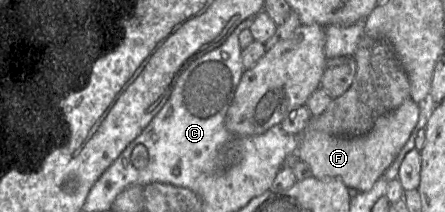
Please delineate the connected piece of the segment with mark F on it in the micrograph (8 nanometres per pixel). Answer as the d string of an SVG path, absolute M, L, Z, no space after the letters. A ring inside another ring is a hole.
M411 98L398 108L380 116L372 129L358 137L339 137L324 132L310 132L300 139L298 157L307 163L317 179L340 179L347 188L369 191L384 174L408 141L419 119L420 108Z

